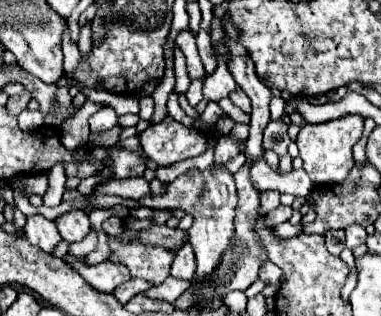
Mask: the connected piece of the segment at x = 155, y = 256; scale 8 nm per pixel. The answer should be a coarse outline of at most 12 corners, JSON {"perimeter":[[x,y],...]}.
{"perimeter":[[109,236],[109,262],[125,264],[133,278],[161,284],[175,252]]}

